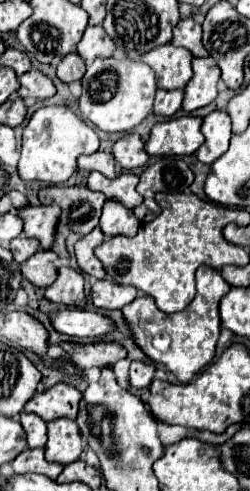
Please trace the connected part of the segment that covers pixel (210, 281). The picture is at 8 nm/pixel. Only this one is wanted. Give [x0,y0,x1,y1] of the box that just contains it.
[122,265,230,383]

